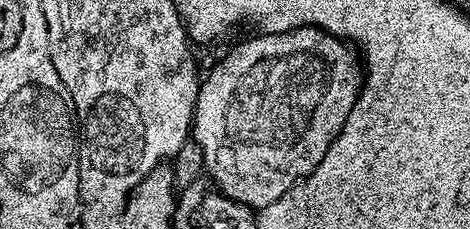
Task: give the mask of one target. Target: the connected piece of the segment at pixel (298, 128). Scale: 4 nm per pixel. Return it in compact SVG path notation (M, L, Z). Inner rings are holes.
M291 28L287 32L268 32L255 34L252 40L243 40L228 56L223 56L211 68L208 76L202 77L199 85L199 97L195 99L195 118L193 121L193 139L199 144L203 155L203 167L216 188L225 193L230 200L246 204L252 210L267 208L277 198L281 198L291 187L308 176L319 165L321 158L329 150L329 146L337 138L341 126L345 126L345 118L349 118L349 110L353 110L355 99L359 96L359 89L363 87L365 68L361 63L361 56L348 41L340 40L337 36L330 36L320 28Z

